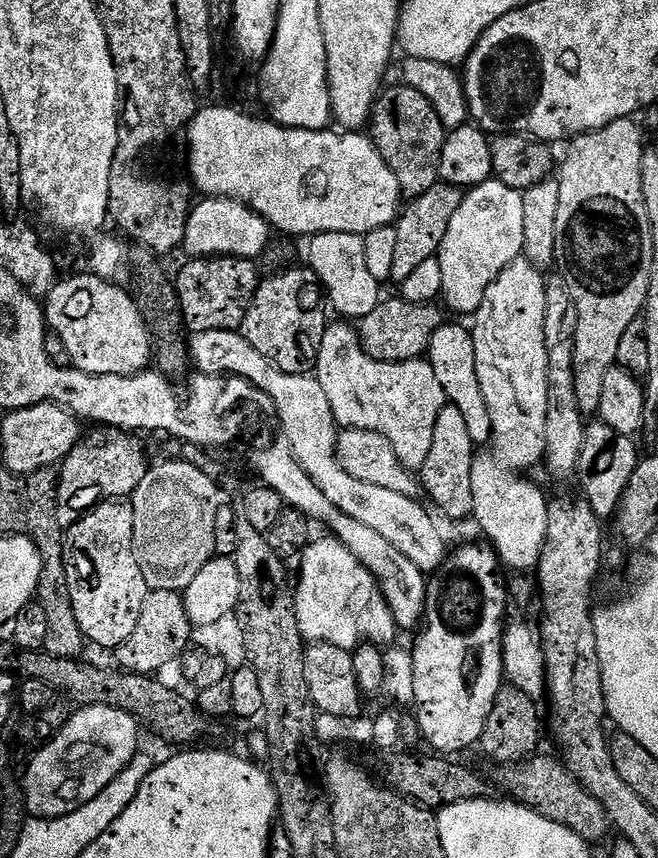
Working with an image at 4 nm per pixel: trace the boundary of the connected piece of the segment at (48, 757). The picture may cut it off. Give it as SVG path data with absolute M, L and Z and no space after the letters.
M86 704L77 707L75 711L61 726L60 733L49 744L47 741L34 762L30 762L30 770L24 779L22 791L27 811L33 817L53 820L86 806L86 802L98 798L98 794L102 794L102 790L106 790L106 786L110 786L110 782L114 782L114 778L118 778L118 774L122 774L124 767L138 754L139 748L136 747L140 744L142 728L135 717L110 706Z

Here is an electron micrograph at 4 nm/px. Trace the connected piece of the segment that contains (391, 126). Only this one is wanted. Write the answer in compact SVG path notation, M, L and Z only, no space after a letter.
M397 82L393 88L385 87L372 108L371 128L370 139L390 170L394 170L405 197L420 196L438 183L446 129L425 95L403 82Z

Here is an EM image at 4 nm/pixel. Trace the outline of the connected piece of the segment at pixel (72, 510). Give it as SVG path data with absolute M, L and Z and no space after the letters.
M108 430L105 436L92 436L76 445L74 450L59 465L58 479L56 481L56 511L59 515L61 525L71 526L84 515L91 512L97 504L105 502L120 502L131 497L138 490L142 478L146 478L150 467L150 460L144 457L140 449L139 439L133 438L129 433L119 430Z

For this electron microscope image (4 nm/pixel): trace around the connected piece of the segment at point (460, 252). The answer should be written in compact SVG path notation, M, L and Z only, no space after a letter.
M495 178L471 189L454 218L450 218L438 253L443 303L448 303L456 312L474 314L494 278L498 278L510 262L521 259L523 251L521 189L506 186Z

